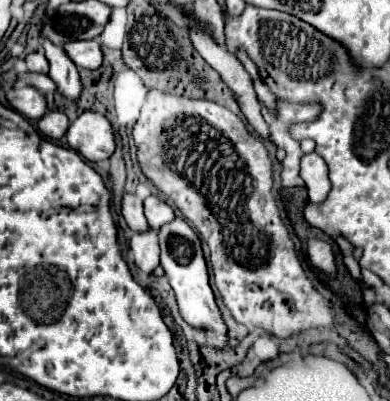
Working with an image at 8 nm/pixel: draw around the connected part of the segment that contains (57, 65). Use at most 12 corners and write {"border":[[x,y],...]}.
{"border":[[45,40],[49,78],[57,94],[77,102],[83,92],[77,66],[61,46]]}

